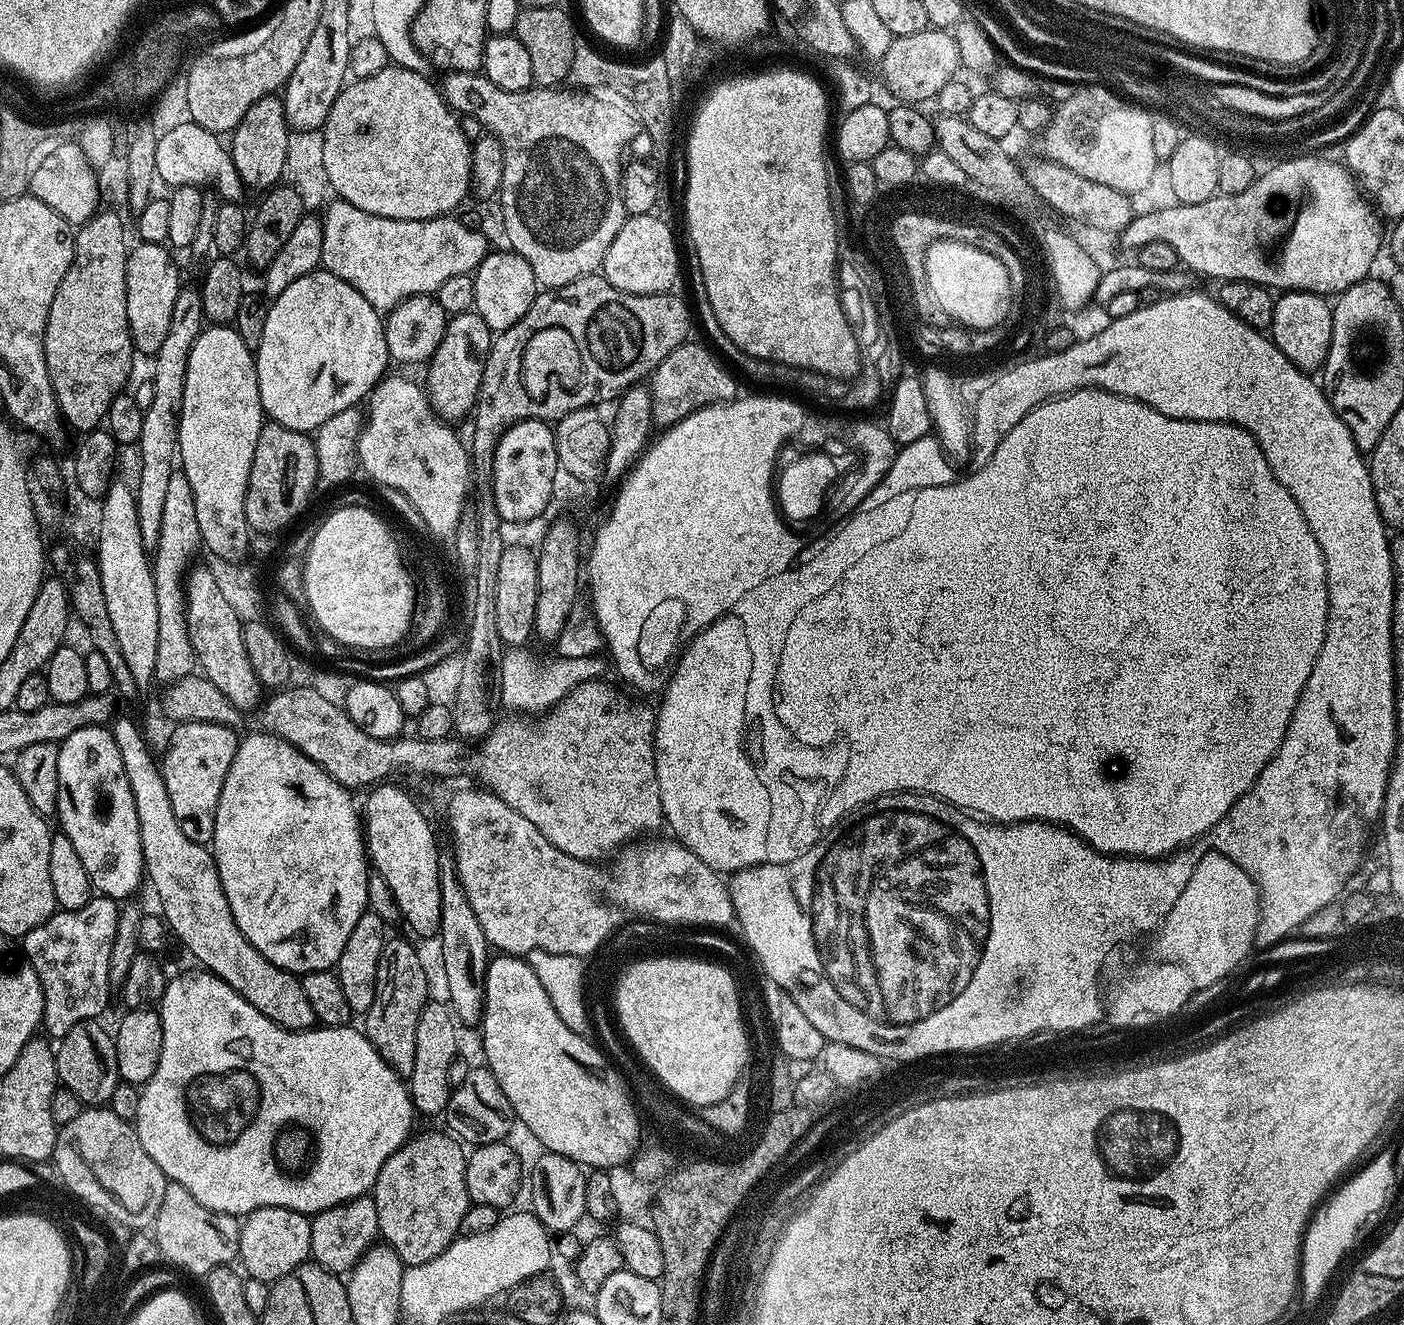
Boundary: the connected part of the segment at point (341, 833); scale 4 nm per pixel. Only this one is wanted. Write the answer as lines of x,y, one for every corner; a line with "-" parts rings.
265,730
252,732
236,745
234,762
230,762
230,770
226,774
226,782
222,782
222,794
218,798
218,810
214,818
214,834
210,851
216,859
218,878
222,878
222,890
226,890
226,902
230,902
230,914
234,914
234,922
238,930
274,966
287,972
303,974
306,972
326,972
335,969
340,961
342,950
346,950
346,938
350,938
350,930
354,930
358,918
368,908
367,872
370,857
366,851
366,836
362,831
362,816
358,804
352,801
353,793
340,785
322,768
296,749
290,742
272,735

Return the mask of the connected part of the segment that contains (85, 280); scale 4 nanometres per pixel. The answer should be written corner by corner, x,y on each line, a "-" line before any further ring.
97,211
86,223
75,229
76,245
70,270
66,278
58,282
58,294
50,302
50,314
46,318
44,353
46,370
50,374
52,389
56,395
56,405
67,427
76,434
94,432
101,427
108,415
108,407
113,398
121,395
124,383
132,372
132,335
126,318
126,266
130,244
124,241
124,224
116,212

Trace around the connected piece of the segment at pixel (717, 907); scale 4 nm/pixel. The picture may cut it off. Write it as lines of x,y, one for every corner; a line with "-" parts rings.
667,838
668,840
652,840
649,844
644,844
645,842
635,843
633,846
628,846
623,849
615,857
616,860
616,896
614,895
614,900
621,909
627,910
629,913
638,912
642,918
647,918
649,921
655,922
657,925
663,926
688,926
684,924
697,924
695,926
700,930
724,930
728,923
732,924
736,919
736,911
732,905
732,899
728,893
728,884
726,883
725,877
719,872
715,872
710,866
706,866
706,862
702,862
702,858
695,856
689,848
685,848
683,844
677,842
675,839

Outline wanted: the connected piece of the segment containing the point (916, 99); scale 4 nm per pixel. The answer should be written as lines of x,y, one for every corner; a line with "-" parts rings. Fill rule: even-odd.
929,27
921,33
893,37
880,65
886,86
895,99
914,106
933,101
937,92
955,79
961,62
955,37
945,29

